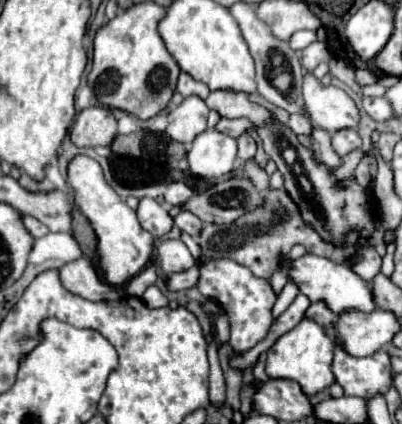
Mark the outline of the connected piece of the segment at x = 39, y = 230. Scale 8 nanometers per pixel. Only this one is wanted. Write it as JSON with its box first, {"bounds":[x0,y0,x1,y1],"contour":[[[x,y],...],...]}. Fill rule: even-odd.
{"bounds":[23,216,49,238],"contour":[[[23,216],[23,222],[25,222],[25,226],[27,226],[27,230],[31,232],[33,238],[41,238],[41,236],[45,236],[49,232],[47,226],[43,226],[39,220],[35,220],[31,216]]]}

